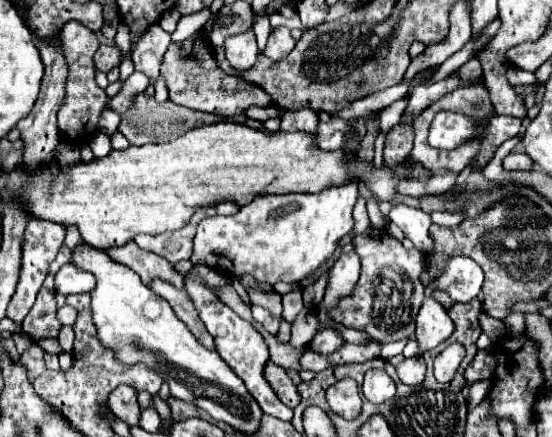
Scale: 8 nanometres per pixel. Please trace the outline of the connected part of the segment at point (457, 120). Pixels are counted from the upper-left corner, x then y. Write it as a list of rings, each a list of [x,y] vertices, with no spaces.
[[[440,110],[430,126],[430,136],[428,136],[428,142],[432,148],[442,148],[442,150],[454,150],[462,144],[468,144],[472,140],[480,142],[480,152],[476,158],[472,158],[470,162],[470,168],[472,170],[482,170],[492,158],[494,158],[494,152],[502,146],[502,142],[506,142],[508,138],[516,136],[518,130],[520,130],[520,120],[514,118],[514,116],[500,116],[500,114],[488,114],[486,118],[482,120],[476,120],[474,116],[466,116],[466,114],[458,114],[458,112],[450,112],[450,110]]]

